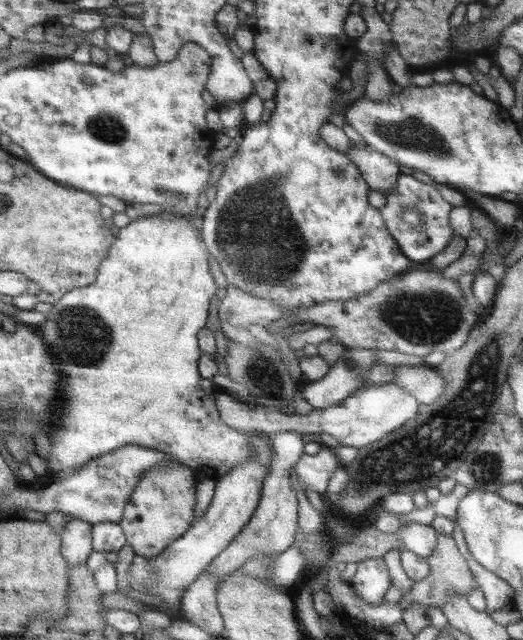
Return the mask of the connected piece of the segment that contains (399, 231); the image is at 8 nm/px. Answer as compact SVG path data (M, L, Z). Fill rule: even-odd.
M401 173L395 187L384 195L387 202L380 209L383 220L390 235L397 241L407 258L417 264L426 264L432 256L447 248L448 242L455 235L450 225L450 212L454 206L443 199L434 184L423 183L415 179L413 175ZM409 208L422 215L422 221L418 225L412 225L407 221L406 215Z

